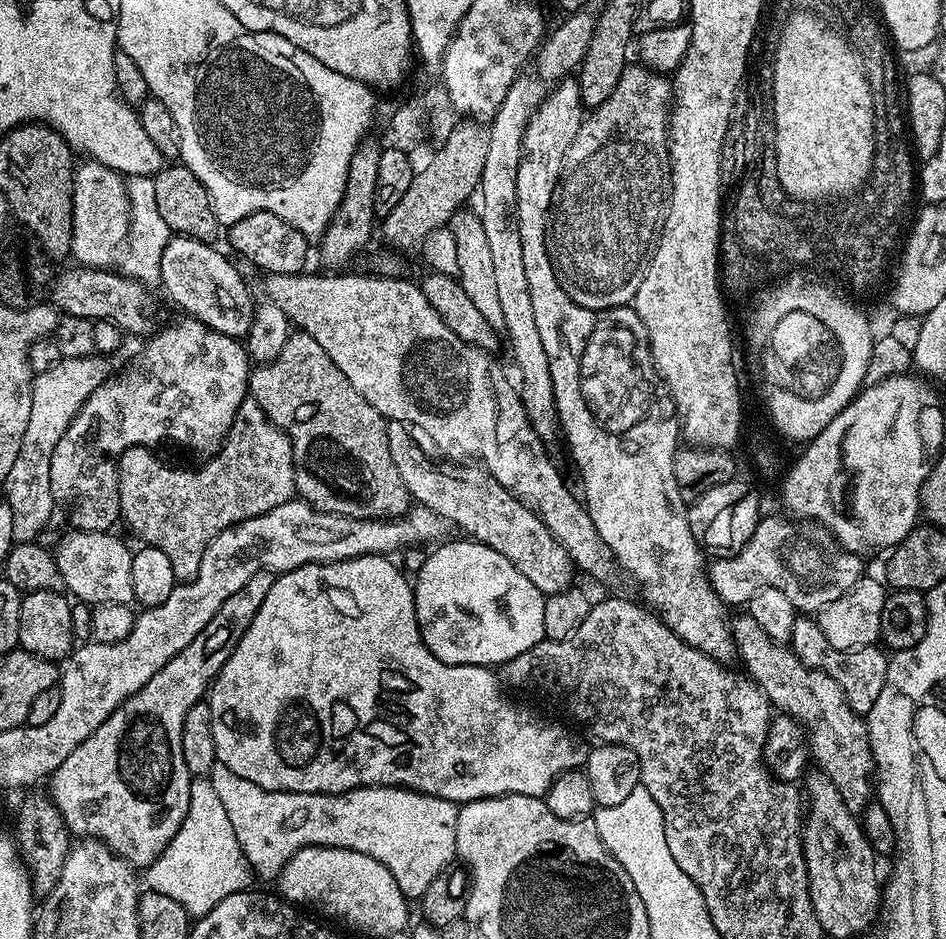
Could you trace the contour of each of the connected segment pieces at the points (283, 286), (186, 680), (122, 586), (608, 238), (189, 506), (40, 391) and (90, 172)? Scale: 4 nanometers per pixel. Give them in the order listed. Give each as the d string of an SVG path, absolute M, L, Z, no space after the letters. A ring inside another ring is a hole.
M304 272L298 274L274 274L267 273L263 277L264 293L267 299L272 300L278 306L278 310L282 310L282 314L286 314L286 318L299 331L310 334L310 338L314 338L314 342L318 342L318 346L322 346L322 350L326 350L326 354L330 354L330 362L334 362L334 366L338 366L338 370L342 370L342 374L346 374L346 378L350 378L350 386L354 386L354 390L358 390L358 394L362 394L362 398L366 398L366 402L370 402L370 406L374 406L374 410L378 410L388 420L401 420L403 424L421 428L422 431L428 432L428 436L449 456L452 460L477 460L479 467L488 475L494 477L507 492L518 497L523 504L535 512L539 516L540 521L548 527L550 534L554 534L554 538L558 538L558 542L564 547L568 556L571 557L573 565L577 569L580 568L588 576L593 576L596 580L608 580L612 576L612 568L614 572L614 561L612 552L602 542L602 538L598 534L598 530L594 530L594 522L590 518L588 509L583 503L564 485L564 480L560 477L560 472L556 469L551 458L548 457L545 441L530 426L528 415L524 413L524 407L520 401L520 394L515 383L508 381L506 373L500 369L500 364L495 359L495 355L489 354L470 346L466 342L462 342L462 338L458 338L458 334L454 334L454 330L450 330L450 326L446 326L446 322L442 322L442 318L438 318L438 314L434 310L434 306L430 306L430 302L426 302L426 294L422 294L419 283L411 284L408 278L393 278L390 276L377 276L375 274L367 274L368 276L344 276L348 274L324 274L328 276L308 276Z
M259 572L246 582L246 586L242 586L242 590L238 590L238 594L230 594L230 598L226 598L226 602L222 602L218 614L214 614L214 618L210 618L210 622L206 622L202 634L198 634L198 638L194 638L194 642L190 642L190 646L186 646L186 650L174 654L174 658L170 658L170 662L166 662L166 666L162 666L162 670L158 670L158 674L154 674L154 678L150 678L150 682L146 682L146 686L142 686L142 690L138 690L133 696L126 698L126 702L122 702L122 706L118 706L118 710L114 710L114 714L110 714L110 718L106 718L106 722L102 722L102 726L98 726L98 730L94 730L94 734L90 734L90 738L86 738L86 742L82 742L82 746L78 746L78 750L74 750L74 754L70 754L70 758L66 758L66 762L62 762L62 766L58 766L58 770L52 772L50 795L52 801L58 806L68 831L73 837L100 841L136 870L147 868L160 857L162 850L166 850L166 846L172 841L174 834L178 834L178 826L182 826L182 818L186 818L186 810L190 806L190 786L194 779L186 770L186 762L182 758L182 722L186 718L190 706L199 704L205 699L212 681L222 670L226 658L230 658L230 654L234 654L242 634L246 634L250 622L254 622L254 614L258 614L258 606L262 606L262 602L266 602L266 594L270 594L273 579L273 573Z
M68 530L60 540L60 545L54 548L58 562L58 570L62 570L65 589L73 592L80 600L85 600L88 606L118 602L133 603L133 583L131 581L131 560L133 549L128 549L118 537L106 532L78 532Z
M639 62L629 63L618 86L614 86L614 94L610 94L602 106L587 113L578 138L574 138L570 150L566 150L552 208L548 211L546 250L562 290L566 290L578 306L589 308L591 312L631 305L654 258L672 190L668 118L673 100L674 88L667 75L653 72Z
M245 398L242 406L238 406L238 414L234 414L234 422L230 426L230 430L224 436L224 442L220 445L218 451L205 462L201 468L171 468L168 464L163 464L156 456L151 456L147 447L141 446L131 448L120 455L118 466L118 498L120 499L120 520L125 524L134 535L137 536L141 545L157 547L170 558L170 565L173 566L174 574L177 581L193 580L198 574L198 566L202 562L202 554L206 554L206 546L210 546L210 542L214 542L214 538L218 538L218 534L222 534L222 530L226 530L230 526L234 526L238 522L246 522L250 518L254 518L258 514L266 514L266 510L274 510L274 506L282 506L288 500L296 496L296 483L294 482L294 454L292 453L292 443L290 438L278 426L274 426L274 422L270 422L270 418L266 418L266 414L262 410L262 406L258 406L258 402L251 398Z
M93 354L86 358L61 358L50 370L35 373L32 381L32 405L30 406L30 422L26 425L26 434L22 438L22 450L18 450L18 458L14 458L14 466L10 466L10 474L2 481L3 499L7 501L13 512L13 541L32 542L48 524L54 513L54 501L50 490L50 458L54 458L54 446L58 446L58 438L66 434L68 421L74 418L86 398L97 386L109 379L110 372L100 368L101 357Z
M81 159L74 168L71 259L82 268L111 269L121 259L132 223L125 177L97 160Z

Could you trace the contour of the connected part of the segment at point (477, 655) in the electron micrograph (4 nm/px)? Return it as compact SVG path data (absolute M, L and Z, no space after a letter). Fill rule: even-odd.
M471 538L449 539L431 549L424 560L420 573L414 576L416 594L416 621L422 634L422 642L438 658L447 664L482 664L499 666L526 654L538 642L545 639L543 630L544 593L510 562L502 558L498 550L480 544Z

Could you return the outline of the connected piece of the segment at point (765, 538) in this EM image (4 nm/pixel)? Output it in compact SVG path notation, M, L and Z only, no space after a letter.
M765 515L740 552L713 559L716 561L707 565L708 581L723 604L747 605L756 591L773 587L786 594L801 613L816 614L842 598L865 575L863 562L854 553L847 552L825 525L815 520L780 516Z

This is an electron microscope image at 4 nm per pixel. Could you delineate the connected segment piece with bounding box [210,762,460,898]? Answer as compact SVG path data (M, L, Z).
M219 762L212 767L210 779L214 791L218 793L218 799L222 802L222 807L226 810L226 815L230 818L230 826L234 826L234 834L238 837L238 846L242 846L242 854L246 854L246 862L252 867L253 873L259 879L261 876L264 880L275 881L279 877L280 871L286 866L286 862L290 862L290 858L294 858L294 854L303 848L309 848L310 846L345 848L346 850L358 850L358 854L366 854L370 858L382 862L382 866L386 866L386 870L390 870L390 874L394 874L394 882L398 882L404 897L420 898L430 882L449 867L447 864L451 860L455 861L457 859L456 827L458 826L460 809L454 800L422 794L409 788L382 788L379 786L374 788L351 788L348 792L339 792L336 796L331 796L325 792L275 792L274 790L266 790L262 786L254 786L254 782L246 782L246 778L238 778L238 774L234 774L234 770L230 770L230 766Z

